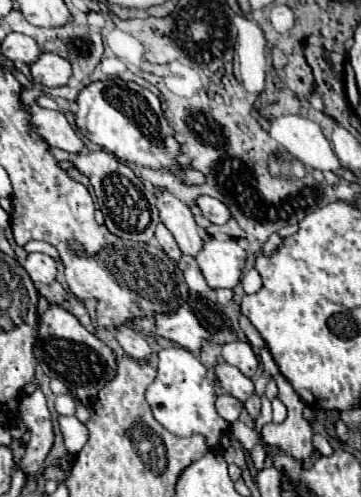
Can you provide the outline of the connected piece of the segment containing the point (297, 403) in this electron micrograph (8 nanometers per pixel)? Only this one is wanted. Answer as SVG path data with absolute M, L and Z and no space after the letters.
M282 374L275 380L278 387L277 397L284 403L288 413L286 421L280 425L266 423L262 435L270 445L280 447L286 455L304 461L312 453L312 443L310 443L312 427L302 415L306 403L296 395L289 381Z

